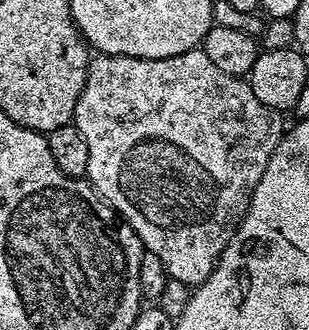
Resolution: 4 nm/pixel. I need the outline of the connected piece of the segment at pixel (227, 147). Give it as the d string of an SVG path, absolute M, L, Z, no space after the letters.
M197 47L182 55L174 55L166 59L123 57L109 53L93 56L88 62L86 83L76 104L74 124L78 131L82 131L82 139L86 139L86 147L90 147L87 180L119 216L121 213L128 220L129 227L133 229L131 232L141 240L143 248L158 255L171 280L195 287L201 285L212 274L214 267L220 261L222 251L228 246L230 239L236 233L236 228L240 226L240 220L246 215L250 207L250 199L254 195L254 187L258 187L258 179L262 179L262 171L266 171L266 163L270 163L270 155L274 155L280 138L286 132L286 124L284 125L280 117L283 116L277 110L266 107L262 99L254 95L245 78L226 75L226 71L210 63L210 58L204 54L203 48Z

